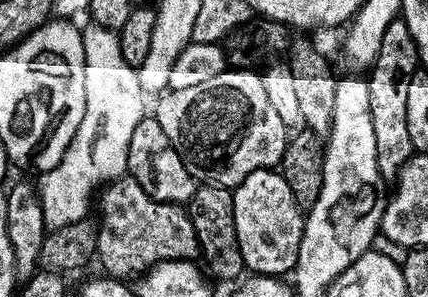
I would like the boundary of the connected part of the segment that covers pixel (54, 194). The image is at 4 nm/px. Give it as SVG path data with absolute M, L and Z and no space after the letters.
M90 26L82 32L82 41L84 42L84 119L80 122L80 130L76 130L76 138L68 146L64 158L52 170L41 173L37 181L38 197L42 202L44 210L44 222L47 229L53 230L63 228L69 224L75 224L81 220L87 219L90 208L90 195L97 193L99 189L117 180L119 176L127 175L126 163L128 162L128 142L132 142L132 134L136 126L144 118L142 112L142 100L144 93L138 73L132 66L124 62L120 54L120 42L118 41L117 32L109 32L107 28Z

